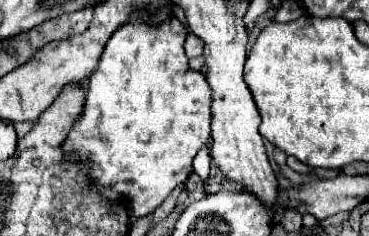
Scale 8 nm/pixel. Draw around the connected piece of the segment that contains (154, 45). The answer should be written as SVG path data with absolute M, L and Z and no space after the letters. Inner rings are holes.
M175 16L171 20L165 20L165 24L161 24L161 26L151 26L151 24L143 22L143 20L131 20L125 26L119 26L113 32L113 36L109 38L109 42L107 42L107 46L103 50L103 56L99 60L97 70L89 78L83 116L77 120L75 128L69 132L67 144L63 146L73 158L77 158L77 160L89 160L91 162L91 176L95 178L95 184L99 184L99 188L113 190L117 194L127 196L131 200L131 214L137 216L137 218L153 212L171 194L173 188L181 186L187 180L187 176L193 172L193 168L191 168L193 158L211 140L211 86L207 84L207 76L203 72L197 72L197 70L189 68L187 54L185 54L185 48L183 48L187 34L189 34L189 28L179 18L175 18Z

